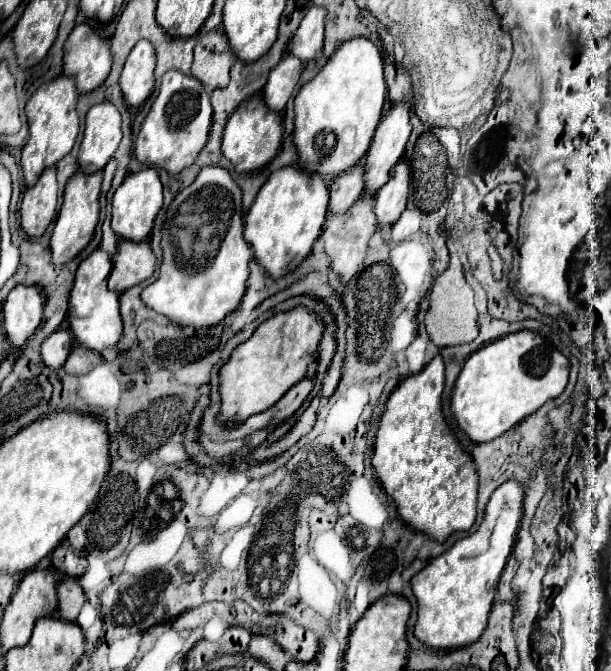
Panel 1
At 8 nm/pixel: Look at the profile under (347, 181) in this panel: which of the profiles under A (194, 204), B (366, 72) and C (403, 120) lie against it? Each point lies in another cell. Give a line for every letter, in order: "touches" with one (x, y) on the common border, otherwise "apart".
A: apart
B: touches (345, 171)
C: touches (363, 178)

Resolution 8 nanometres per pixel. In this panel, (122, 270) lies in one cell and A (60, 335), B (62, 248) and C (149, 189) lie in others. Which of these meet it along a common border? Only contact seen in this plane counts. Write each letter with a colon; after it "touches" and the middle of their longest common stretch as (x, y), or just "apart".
A: apart
B: apart
C: touches (134, 241)

